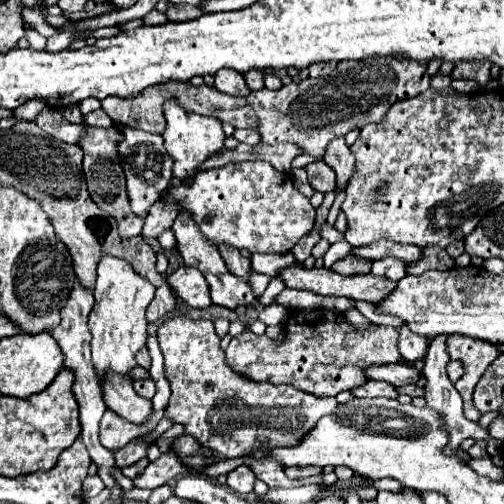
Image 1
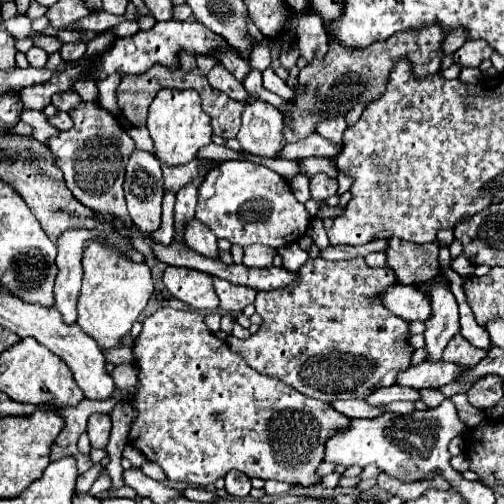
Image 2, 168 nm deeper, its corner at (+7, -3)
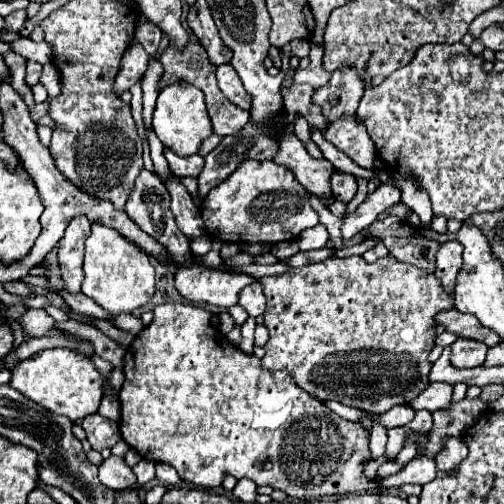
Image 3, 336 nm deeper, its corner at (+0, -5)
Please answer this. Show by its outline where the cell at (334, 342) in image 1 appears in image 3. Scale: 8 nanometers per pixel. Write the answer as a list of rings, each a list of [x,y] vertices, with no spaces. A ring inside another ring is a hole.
[[[351,256],[351,258],[329,258],[317,264],[307,264],[301,268],[289,268],[285,274],[277,274],[277,276],[263,276],[259,278],[261,286],[263,286],[263,294],[267,298],[267,310],[265,310],[265,326],[269,330],[269,342],[265,346],[267,354],[261,360],[261,364],[269,370],[287,370],[293,380],[297,382],[297,386],[301,386],[305,392],[309,392],[311,396],[319,398],[319,400],[337,400],[345,406],[351,408],[359,408],[365,410],[369,414],[383,414],[387,410],[391,410],[393,406],[409,406],[411,400],[415,396],[419,396],[427,386],[429,386],[429,372],[431,372],[431,362],[429,362],[429,352],[435,346],[435,314],[443,312],[443,310],[451,310],[453,308],[453,296],[449,292],[443,290],[441,282],[435,278],[435,274],[429,274],[413,264],[405,264],[395,260],[393,256],[381,258],[373,264],[365,262],[361,256]],[[367,314],[383,314],[383,318],[367,318]]]

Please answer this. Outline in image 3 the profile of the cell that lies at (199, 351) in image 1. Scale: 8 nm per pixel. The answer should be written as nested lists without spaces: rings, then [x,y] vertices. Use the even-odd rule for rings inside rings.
[[[161,304],[153,322],[127,346],[125,382],[121,388],[121,436],[145,460],[173,466],[181,480],[203,488],[219,488],[227,474],[249,478],[257,486],[269,484],[295,500],[323,496],[363,494],[379,488],[381,478],[367,478],[365,464],[371,458],[369,432],[361,422],[349,422],[311,398],[295,380],[279,370],[261,368],[253,354],[241,352],[223,332],[211,324],[211,312],[193,304]]]

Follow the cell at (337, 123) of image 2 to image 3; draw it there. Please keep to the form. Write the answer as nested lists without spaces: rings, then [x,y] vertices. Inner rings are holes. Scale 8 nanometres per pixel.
[[[335,70],[327,86],[319,88],[313,96],[313,102],[321,106],[323,116],[331,122],[339,116],[353,116],[359,100],[363,96],[363,80],[355,70]]]

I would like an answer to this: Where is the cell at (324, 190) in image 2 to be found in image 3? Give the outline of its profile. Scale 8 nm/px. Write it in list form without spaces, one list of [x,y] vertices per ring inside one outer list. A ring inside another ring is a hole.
[[[335,172],[331,176],[331,190],[333,190],[333,198],[341,200],[341,202],[351,202],[355,192],[357,192],[357,180],[351,174],[341,174]]]

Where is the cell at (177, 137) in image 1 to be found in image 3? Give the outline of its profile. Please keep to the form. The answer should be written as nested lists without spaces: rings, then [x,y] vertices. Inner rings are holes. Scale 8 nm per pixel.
[[[175,82],[165,86],[157,98],[157,106],[153,112],[153,130],[157,138],[169,146],[177,156],[191,156],[199,150],[201,142],[213,134],[211,120],[207,114],[207,106],[203,100],[203,92],[189,82]]]

